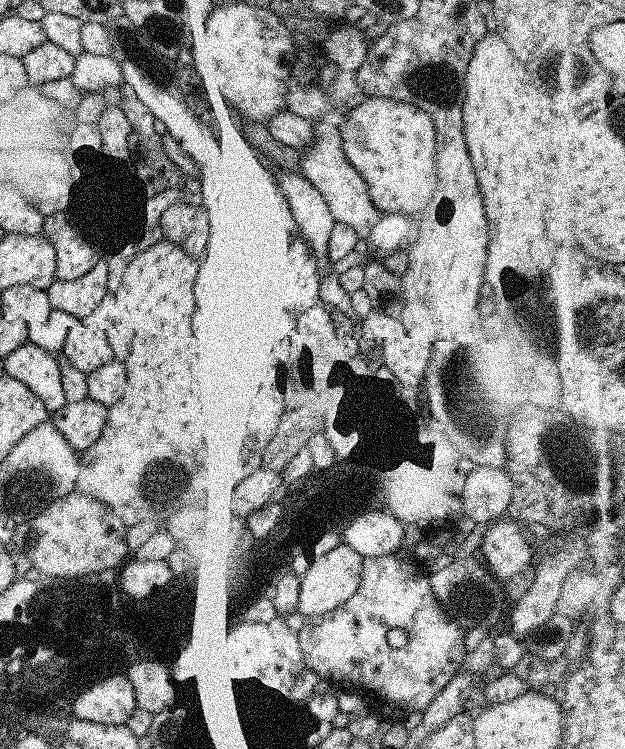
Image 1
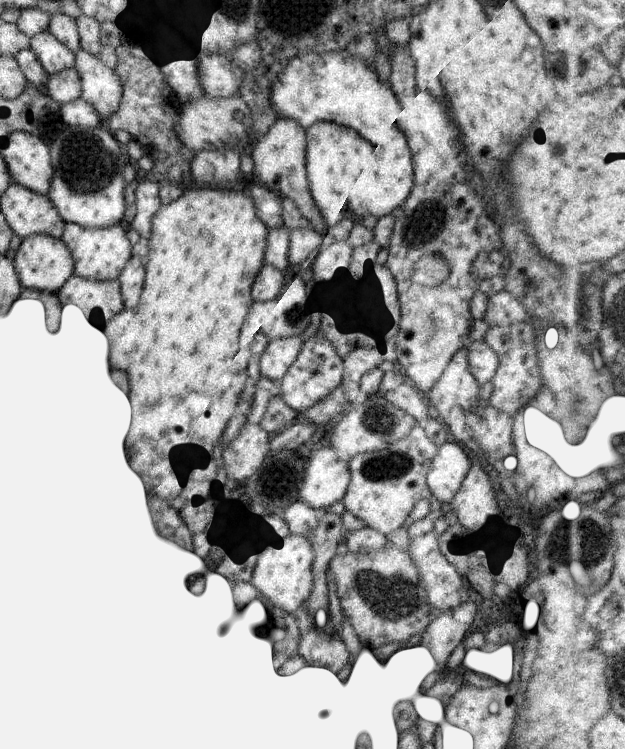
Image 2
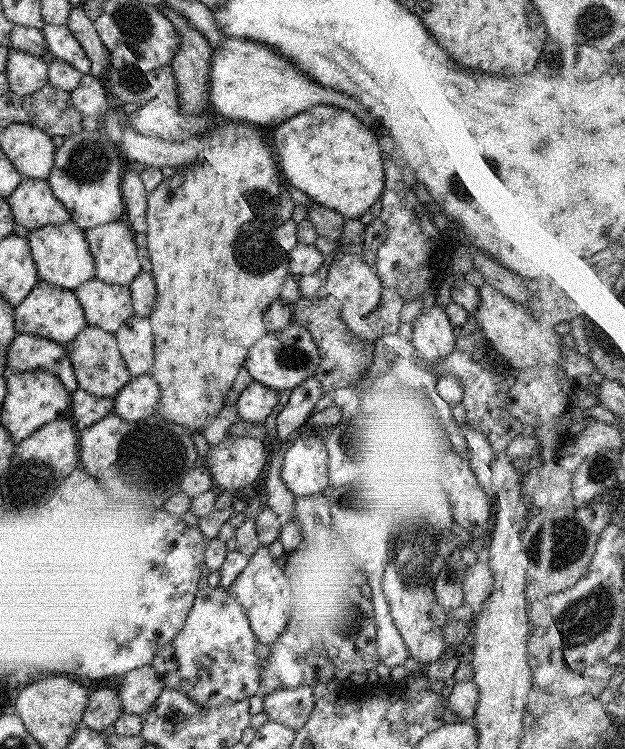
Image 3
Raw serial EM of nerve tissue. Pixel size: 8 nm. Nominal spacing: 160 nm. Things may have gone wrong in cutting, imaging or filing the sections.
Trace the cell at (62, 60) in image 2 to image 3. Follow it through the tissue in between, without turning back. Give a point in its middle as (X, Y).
(64, 46)

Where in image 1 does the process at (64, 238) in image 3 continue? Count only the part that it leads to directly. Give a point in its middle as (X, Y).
(18, 260)

